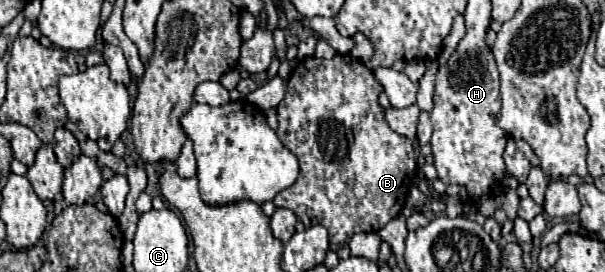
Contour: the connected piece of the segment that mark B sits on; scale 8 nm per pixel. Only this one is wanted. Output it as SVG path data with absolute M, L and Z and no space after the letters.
M336 54L334 58L330 60L320 60L320 58L308 58L308 60L302 60L298 62L298 66L292 70L290 74L290 80L288 80L288 88L286 88L286 96L284 100L278 104L278 138L282 140L282 144L296 154L296 158L300 160L300 178L286 190L282 190L280 194L276 194L276 198L272 200L278 208L288 208L292 210L298 220L309 228L314 224L322 224L324 228L328 228L328 234L330 234L330 242L332 244L348 244L350 238L358 232L378 232L382 230L392 218L396 218L402 208L404 208L404 202L406 202L406 196L410 192L410 186L412 186L412 180L416 176L416 154L414 154L414 144L408 140L408 138L402 138L400 134L396 134L388 124L386 124L386 118L384 118L384 108L378 104L378 96L382 92L382 84L378 84L378 80L374 80L374 74L364 66L362 60L358 58L352 58L350 54Z

